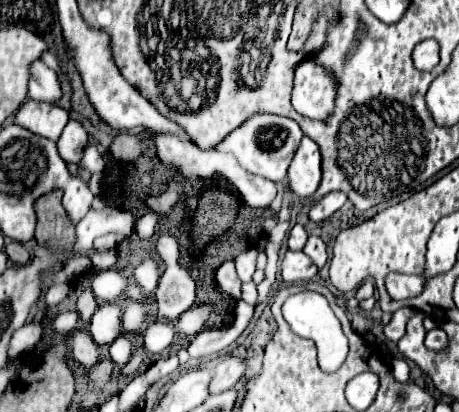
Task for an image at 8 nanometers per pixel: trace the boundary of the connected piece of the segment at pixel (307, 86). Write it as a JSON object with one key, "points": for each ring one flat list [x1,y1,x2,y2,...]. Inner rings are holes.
{"points":[[304,61,296,69,292,105,298,113,324,121,332,115,336,97,336,81,312,61]]}

